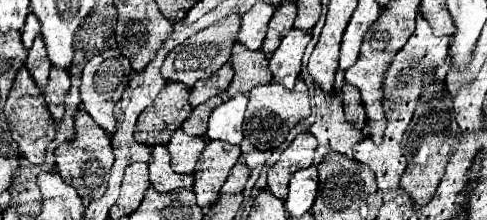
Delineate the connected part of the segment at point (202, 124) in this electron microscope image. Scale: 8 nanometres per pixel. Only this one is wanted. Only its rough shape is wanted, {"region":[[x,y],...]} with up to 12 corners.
{"region":[[210,97],[192,109],[182,129],[188,135],[204,135],[206,123],[222,97]]}

